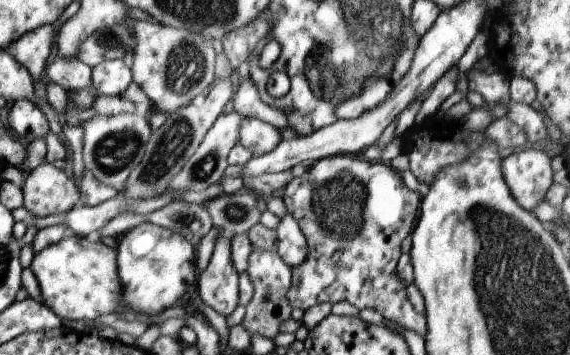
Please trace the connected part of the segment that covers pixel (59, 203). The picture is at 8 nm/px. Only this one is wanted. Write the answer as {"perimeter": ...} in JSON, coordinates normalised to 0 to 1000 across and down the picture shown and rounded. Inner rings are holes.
{"perimeter":[[[93,459],[63,468],[39,518],[42,583],[65,614],[121,597],[140,563],[130,510]]]}

